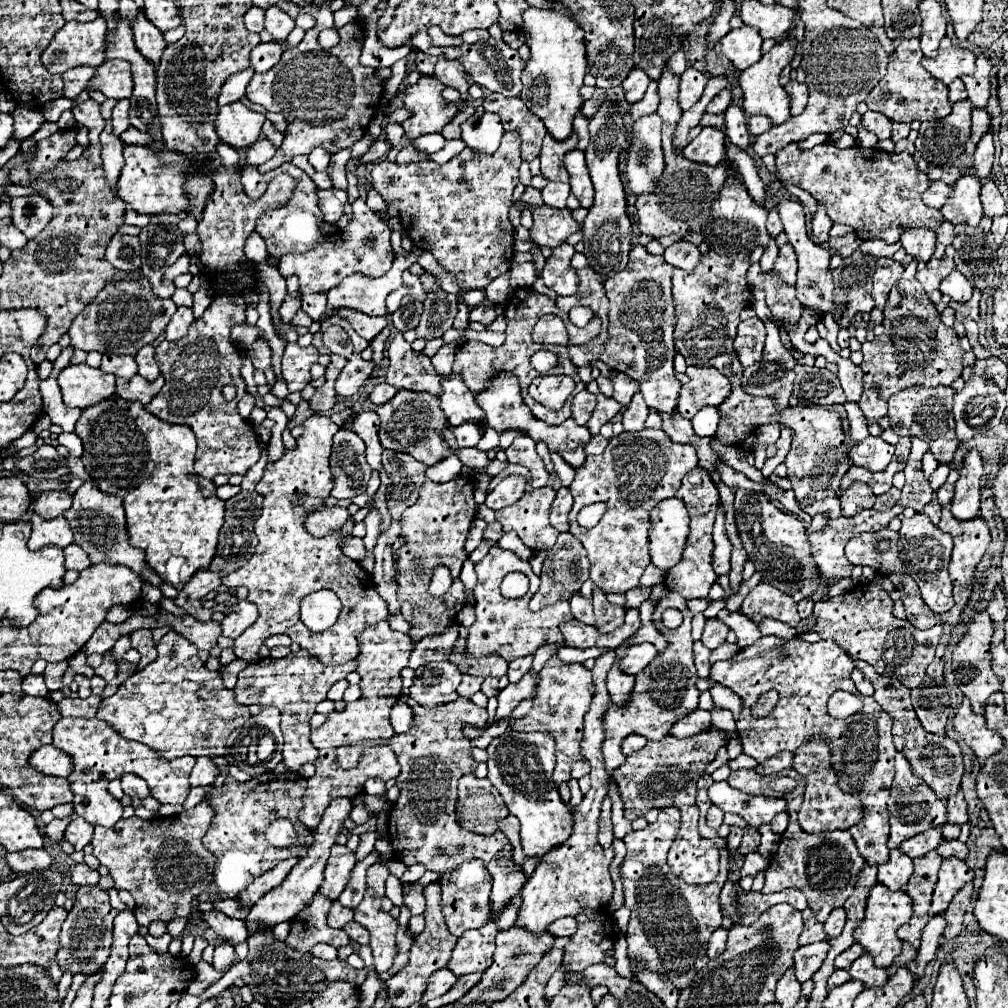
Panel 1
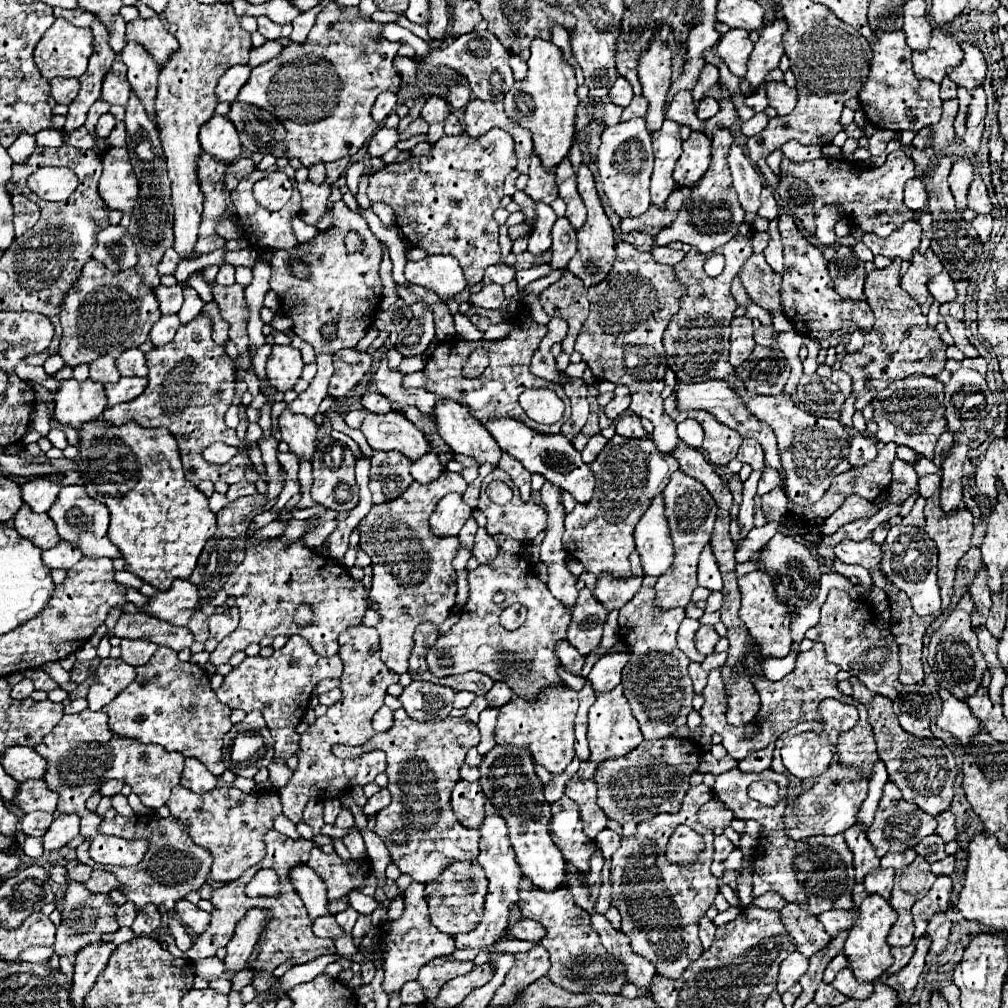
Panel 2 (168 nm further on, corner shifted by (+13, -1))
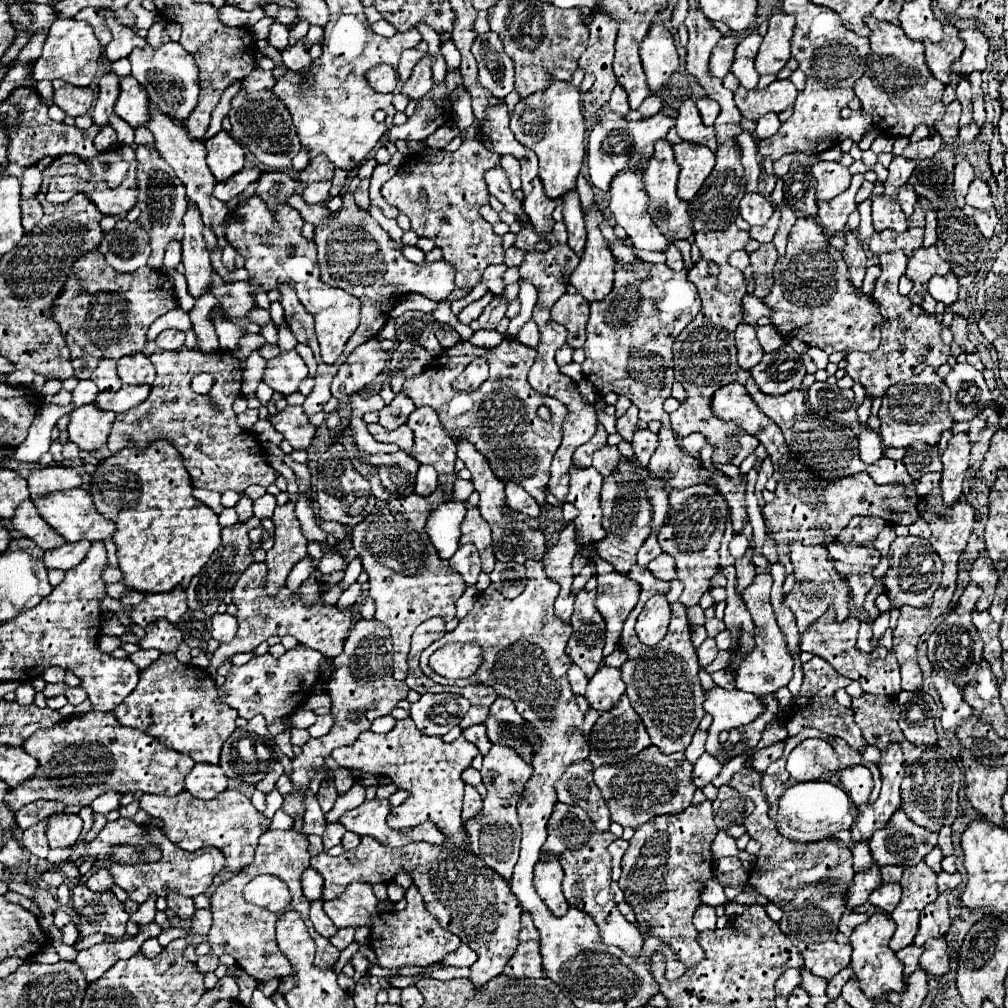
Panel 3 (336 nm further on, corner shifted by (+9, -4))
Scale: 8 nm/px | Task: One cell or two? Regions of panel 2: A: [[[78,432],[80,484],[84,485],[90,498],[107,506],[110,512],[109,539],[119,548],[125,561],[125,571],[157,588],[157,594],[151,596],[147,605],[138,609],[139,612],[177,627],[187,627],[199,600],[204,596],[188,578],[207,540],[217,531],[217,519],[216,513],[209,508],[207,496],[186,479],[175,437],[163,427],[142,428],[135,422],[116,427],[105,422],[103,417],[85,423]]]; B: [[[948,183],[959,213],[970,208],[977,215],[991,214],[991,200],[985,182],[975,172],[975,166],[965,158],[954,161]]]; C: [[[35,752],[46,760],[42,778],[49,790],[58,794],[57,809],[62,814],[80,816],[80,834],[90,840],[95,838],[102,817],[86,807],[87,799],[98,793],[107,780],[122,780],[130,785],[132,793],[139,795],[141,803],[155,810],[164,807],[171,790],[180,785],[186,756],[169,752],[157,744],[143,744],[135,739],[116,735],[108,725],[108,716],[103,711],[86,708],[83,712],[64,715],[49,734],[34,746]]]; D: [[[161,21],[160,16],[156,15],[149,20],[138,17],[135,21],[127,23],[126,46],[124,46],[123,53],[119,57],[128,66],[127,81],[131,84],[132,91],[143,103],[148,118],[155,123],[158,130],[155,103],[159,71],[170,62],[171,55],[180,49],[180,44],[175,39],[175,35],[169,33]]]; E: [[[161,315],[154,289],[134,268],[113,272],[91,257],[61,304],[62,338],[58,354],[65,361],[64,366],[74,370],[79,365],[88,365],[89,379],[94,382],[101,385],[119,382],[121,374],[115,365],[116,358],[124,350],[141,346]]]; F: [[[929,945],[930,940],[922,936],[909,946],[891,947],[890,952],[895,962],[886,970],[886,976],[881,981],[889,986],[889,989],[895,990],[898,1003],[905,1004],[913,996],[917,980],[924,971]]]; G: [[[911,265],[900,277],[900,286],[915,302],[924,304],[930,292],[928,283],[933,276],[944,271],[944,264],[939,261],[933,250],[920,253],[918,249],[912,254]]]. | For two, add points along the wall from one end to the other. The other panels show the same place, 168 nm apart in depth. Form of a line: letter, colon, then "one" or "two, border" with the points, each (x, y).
A: two, border (187, 579), (176, 578), (167, 589), (158, 591)
B: two, border (976, 175), (968, 186), (968, 207)
C: one
D: two, border (126, 43), (129, 41), (137, 42), (160, 68)
E: two, border (115, 359), (110, 355), (103, 354), (88, 365)
F: two, border (916, 941), (915, 949), (908, 962), (897, 971), (886, 975)
G: one

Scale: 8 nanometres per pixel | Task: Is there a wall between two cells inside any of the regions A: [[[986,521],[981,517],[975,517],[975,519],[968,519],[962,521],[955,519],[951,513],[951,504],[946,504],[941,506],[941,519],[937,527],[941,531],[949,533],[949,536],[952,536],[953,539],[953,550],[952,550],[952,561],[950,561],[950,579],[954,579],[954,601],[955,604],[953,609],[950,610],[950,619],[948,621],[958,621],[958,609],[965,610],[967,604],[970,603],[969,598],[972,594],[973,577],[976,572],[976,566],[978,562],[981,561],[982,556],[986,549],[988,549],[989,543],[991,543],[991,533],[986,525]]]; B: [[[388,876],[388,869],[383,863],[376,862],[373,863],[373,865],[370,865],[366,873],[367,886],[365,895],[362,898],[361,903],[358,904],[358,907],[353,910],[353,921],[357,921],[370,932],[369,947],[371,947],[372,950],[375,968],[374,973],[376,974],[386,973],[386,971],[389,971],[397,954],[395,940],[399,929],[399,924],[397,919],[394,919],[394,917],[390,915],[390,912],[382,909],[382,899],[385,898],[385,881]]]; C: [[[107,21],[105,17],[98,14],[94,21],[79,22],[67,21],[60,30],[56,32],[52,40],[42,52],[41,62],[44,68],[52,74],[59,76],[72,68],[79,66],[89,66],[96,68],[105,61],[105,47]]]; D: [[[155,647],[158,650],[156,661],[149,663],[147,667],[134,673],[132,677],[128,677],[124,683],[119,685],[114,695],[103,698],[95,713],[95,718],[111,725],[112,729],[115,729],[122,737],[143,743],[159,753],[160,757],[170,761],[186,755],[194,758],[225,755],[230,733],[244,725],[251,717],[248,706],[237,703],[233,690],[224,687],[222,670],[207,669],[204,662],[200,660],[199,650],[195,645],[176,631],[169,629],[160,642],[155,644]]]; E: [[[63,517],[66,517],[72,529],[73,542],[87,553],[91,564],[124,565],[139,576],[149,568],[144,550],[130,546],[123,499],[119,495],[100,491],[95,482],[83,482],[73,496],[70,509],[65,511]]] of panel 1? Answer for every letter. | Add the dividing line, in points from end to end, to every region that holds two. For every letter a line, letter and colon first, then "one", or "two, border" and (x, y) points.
A: one
B: one
C: one
D: one
E: one

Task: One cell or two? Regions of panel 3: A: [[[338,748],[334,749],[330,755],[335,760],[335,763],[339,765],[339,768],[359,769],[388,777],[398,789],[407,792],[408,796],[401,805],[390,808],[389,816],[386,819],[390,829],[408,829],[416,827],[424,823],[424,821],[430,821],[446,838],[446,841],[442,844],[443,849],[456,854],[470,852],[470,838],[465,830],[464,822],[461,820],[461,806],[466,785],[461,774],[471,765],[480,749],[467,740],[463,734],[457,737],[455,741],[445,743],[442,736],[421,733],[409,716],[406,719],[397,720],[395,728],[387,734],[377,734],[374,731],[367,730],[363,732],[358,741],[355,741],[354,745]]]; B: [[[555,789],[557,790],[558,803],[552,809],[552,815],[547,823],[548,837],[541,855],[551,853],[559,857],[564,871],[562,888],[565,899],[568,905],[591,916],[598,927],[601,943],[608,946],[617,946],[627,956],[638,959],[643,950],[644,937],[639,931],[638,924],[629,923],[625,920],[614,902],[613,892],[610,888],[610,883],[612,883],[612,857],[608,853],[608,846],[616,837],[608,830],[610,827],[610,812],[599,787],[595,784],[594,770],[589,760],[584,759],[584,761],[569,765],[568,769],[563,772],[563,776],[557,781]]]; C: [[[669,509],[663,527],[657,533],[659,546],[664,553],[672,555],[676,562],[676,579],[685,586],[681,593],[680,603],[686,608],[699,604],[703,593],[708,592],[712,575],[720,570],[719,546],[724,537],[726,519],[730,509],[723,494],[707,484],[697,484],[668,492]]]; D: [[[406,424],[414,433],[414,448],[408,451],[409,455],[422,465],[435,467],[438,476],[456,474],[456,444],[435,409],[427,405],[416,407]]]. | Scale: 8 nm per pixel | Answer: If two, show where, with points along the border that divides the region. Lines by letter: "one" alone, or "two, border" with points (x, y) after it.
A: one
B: two, border (558, 802), (579, 805), (598, 830), (608, 830)
C: one
D: one

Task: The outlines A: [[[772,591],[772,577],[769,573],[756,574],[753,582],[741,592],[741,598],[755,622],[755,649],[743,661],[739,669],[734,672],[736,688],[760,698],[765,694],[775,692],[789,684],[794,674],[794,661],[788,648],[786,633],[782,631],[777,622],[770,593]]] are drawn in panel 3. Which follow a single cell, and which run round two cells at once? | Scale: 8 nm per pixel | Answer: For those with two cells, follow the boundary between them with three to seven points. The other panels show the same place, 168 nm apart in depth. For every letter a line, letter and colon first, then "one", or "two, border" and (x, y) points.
A: one

